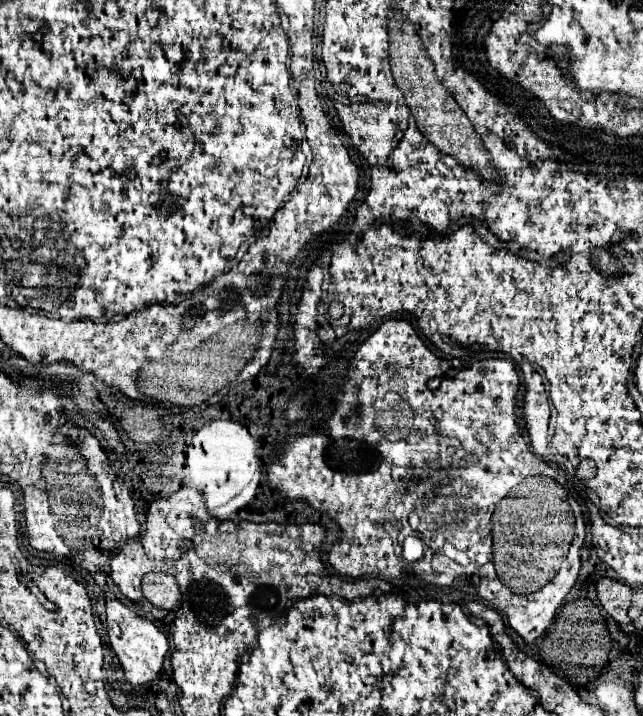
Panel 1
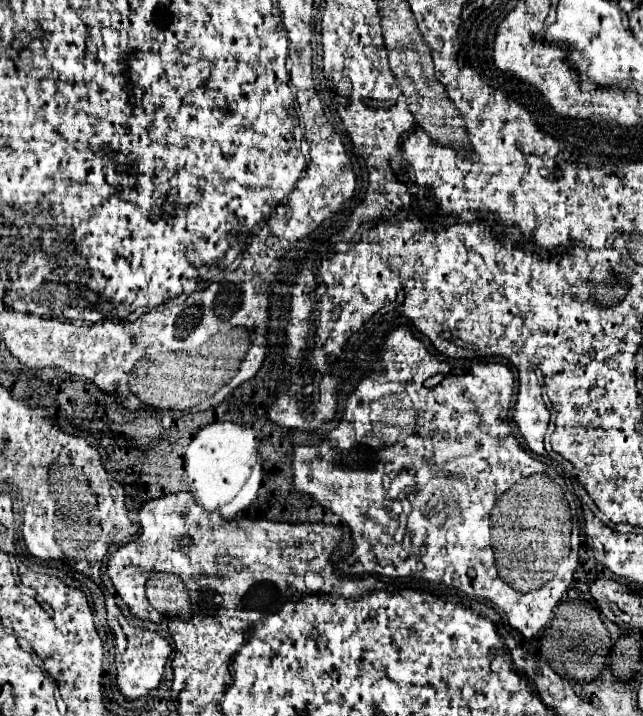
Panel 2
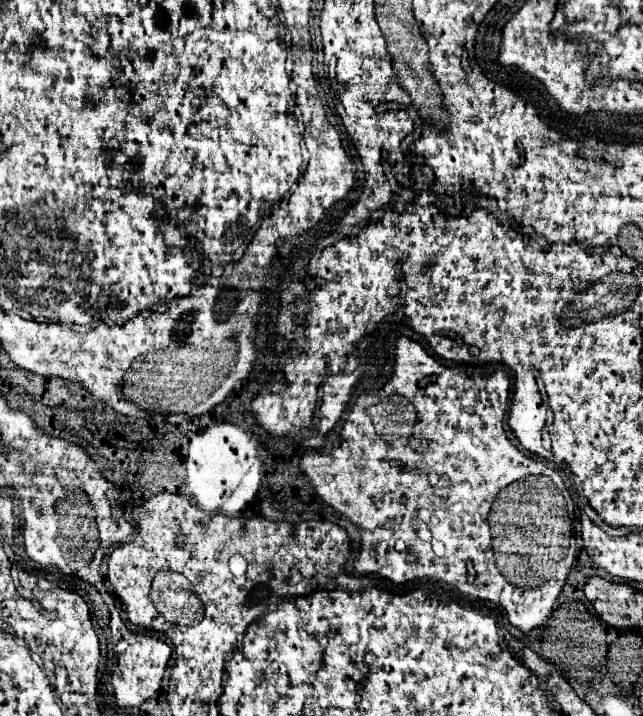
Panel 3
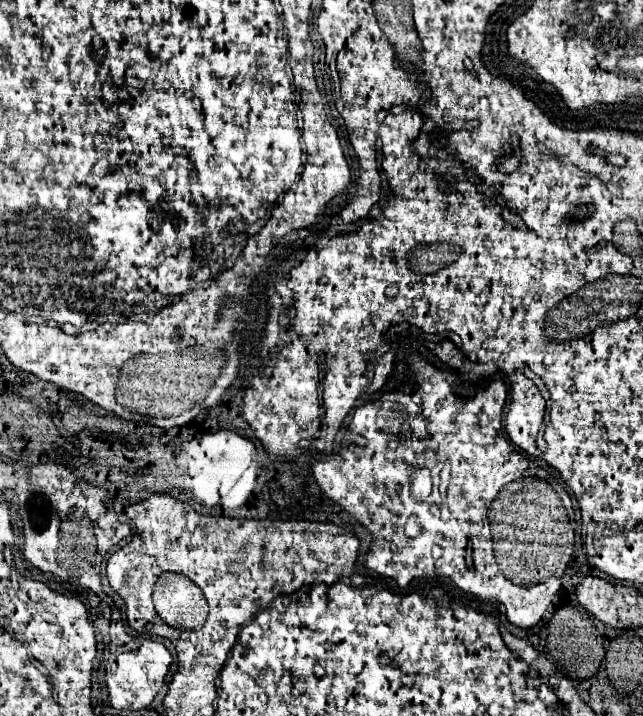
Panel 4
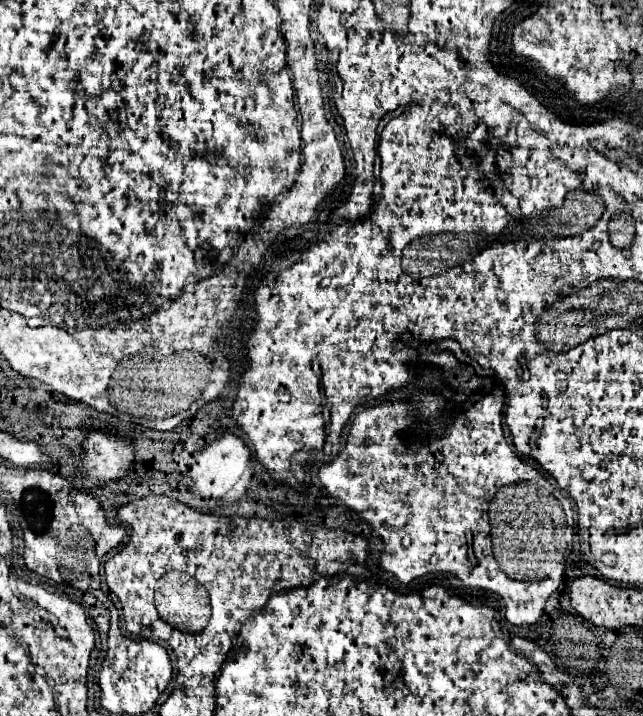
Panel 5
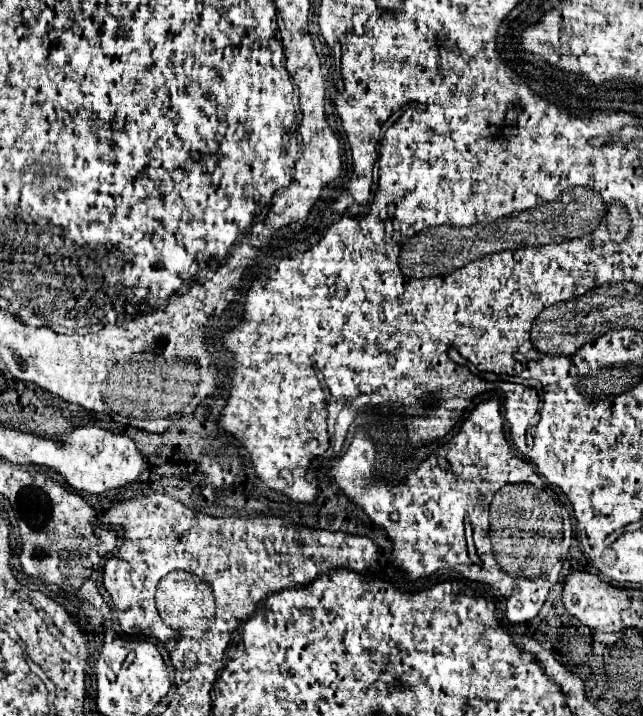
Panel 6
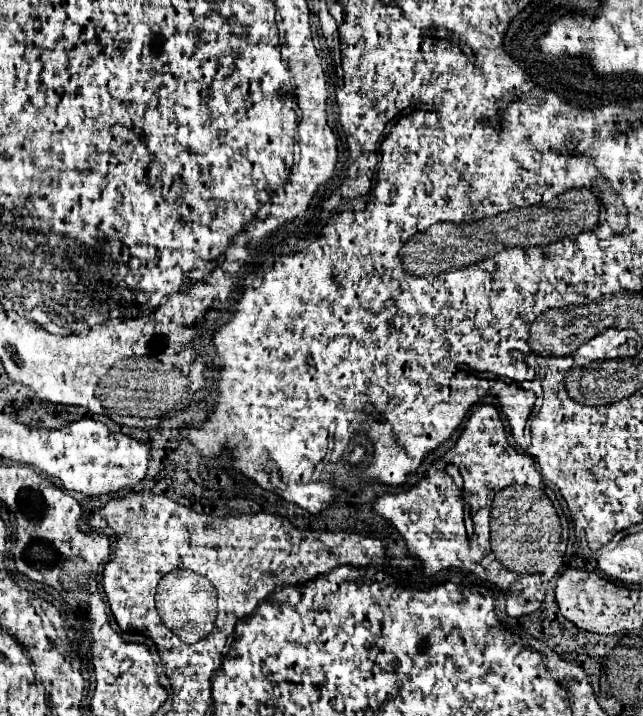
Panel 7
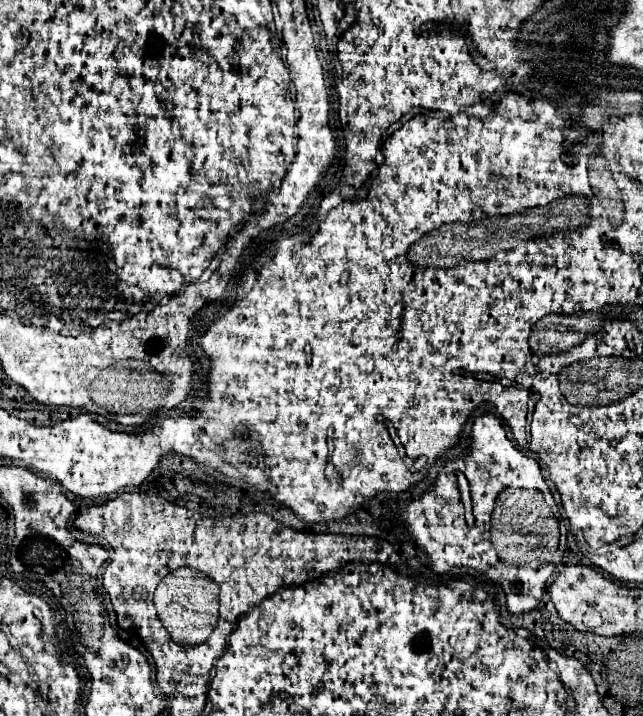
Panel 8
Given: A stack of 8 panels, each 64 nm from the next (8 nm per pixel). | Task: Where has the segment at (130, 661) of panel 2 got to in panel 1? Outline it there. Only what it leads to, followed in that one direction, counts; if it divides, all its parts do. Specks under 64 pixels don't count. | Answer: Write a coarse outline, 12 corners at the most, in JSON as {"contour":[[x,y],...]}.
{"contour":[[105,586],[108,638],[130,692],[160,676],[168,640]]}

